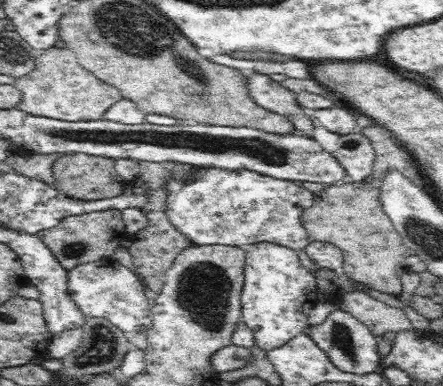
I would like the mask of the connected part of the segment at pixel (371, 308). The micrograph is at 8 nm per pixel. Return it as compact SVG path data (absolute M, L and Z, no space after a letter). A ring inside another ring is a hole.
M354 290L345 293L338 303L341 309L364 323L373 335L383 335L387 331L399 333L403 329L414 329L406 313L401 312L401 308L389 306L362 291Z

